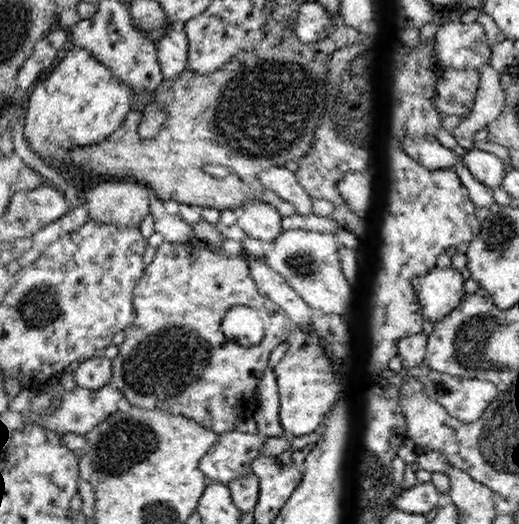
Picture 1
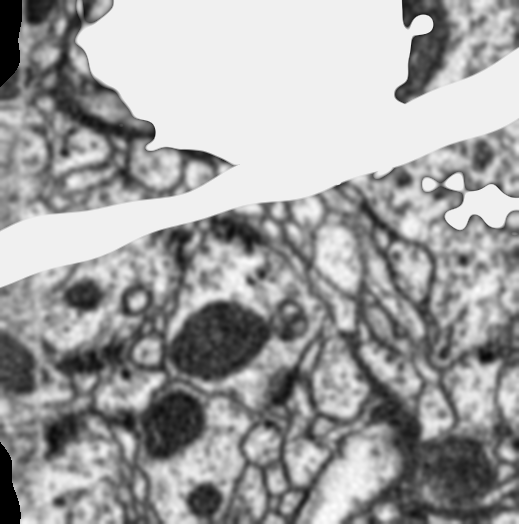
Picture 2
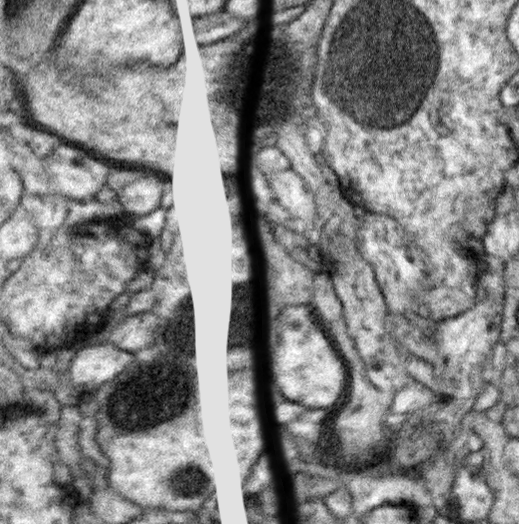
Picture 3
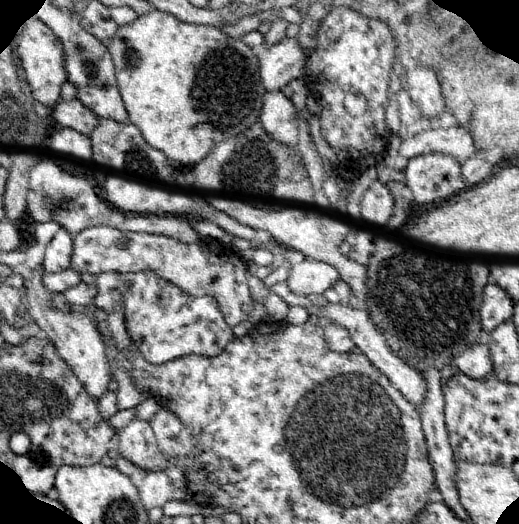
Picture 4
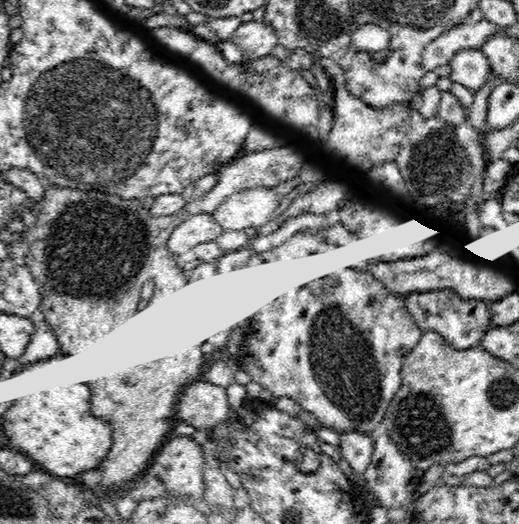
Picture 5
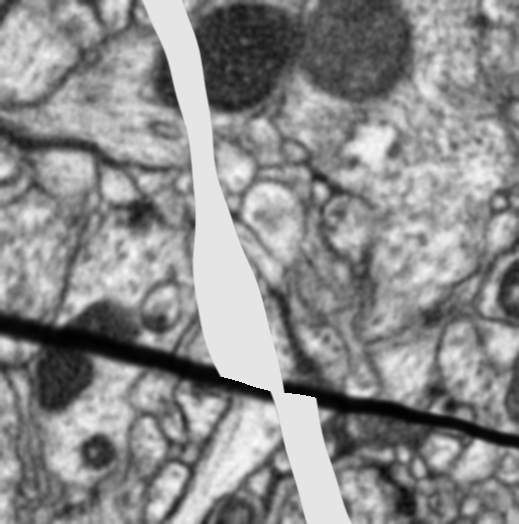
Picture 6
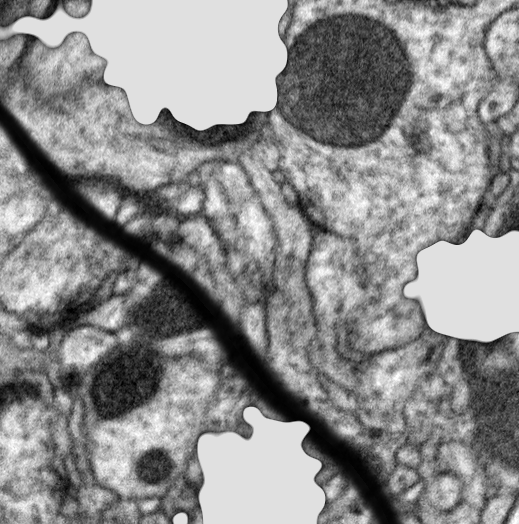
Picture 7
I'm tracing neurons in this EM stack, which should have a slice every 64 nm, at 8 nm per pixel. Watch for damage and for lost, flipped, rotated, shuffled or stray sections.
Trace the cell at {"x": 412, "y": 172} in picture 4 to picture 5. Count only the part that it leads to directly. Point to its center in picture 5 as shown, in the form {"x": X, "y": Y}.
{"x": 181, "y": 464}

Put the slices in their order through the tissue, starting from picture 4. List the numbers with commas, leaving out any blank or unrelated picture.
4, 3, 7, 5, 2, 6, 1

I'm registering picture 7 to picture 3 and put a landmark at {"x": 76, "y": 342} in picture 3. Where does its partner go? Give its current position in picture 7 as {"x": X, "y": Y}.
{"x": 68, "y": 322}

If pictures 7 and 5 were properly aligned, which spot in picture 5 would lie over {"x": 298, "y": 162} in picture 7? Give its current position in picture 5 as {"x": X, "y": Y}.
{"x": 173, "y": 171}

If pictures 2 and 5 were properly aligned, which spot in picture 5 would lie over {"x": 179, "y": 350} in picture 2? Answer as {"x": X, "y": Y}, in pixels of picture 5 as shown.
{"x": 358, "y": 419}

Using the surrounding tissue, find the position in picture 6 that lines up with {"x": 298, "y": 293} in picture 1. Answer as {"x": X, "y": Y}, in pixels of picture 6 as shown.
{"x": 265, "y": 249}

